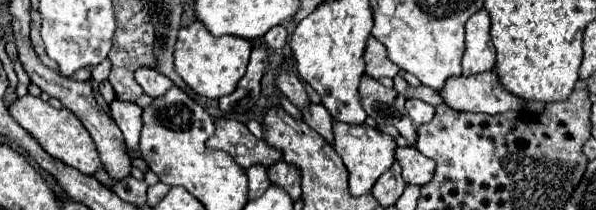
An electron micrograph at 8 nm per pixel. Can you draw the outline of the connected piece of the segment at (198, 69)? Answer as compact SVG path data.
M193 21L191 25L179 31L175 53L173 53L175 71L197 95L207 97L207 99L219 99L223 95L229 95L237 87L241 75L245 75L249 55L251 55L249 41L237 39L233 35L213 37L209 35L209 31L205 31L205 27L201 27L199 21Z

